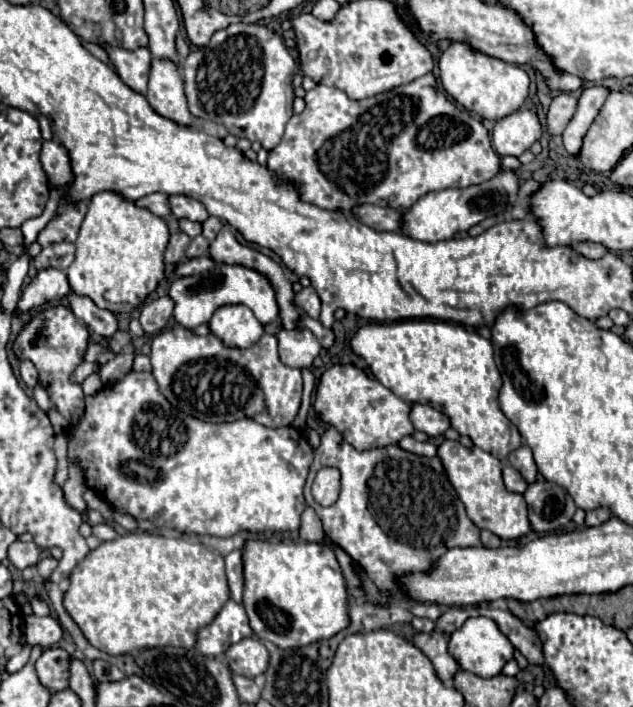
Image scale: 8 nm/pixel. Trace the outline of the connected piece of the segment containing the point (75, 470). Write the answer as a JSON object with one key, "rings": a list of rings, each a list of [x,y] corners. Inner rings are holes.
{"rings":[[[69,460],[69,480],[65,482],[65,486],[63,486],[63,492],[65,492],[65,498],[67,498],[67,502],[75,508],[75,510],[79,510],[79,512],[83,512],[83,510],[87,510],[85,508],[85,502],[83,502],[83,492],[85,492],[85,484],[83,484],[83,470],[79,468],[79,464],[75,462],[75,460]]]}

